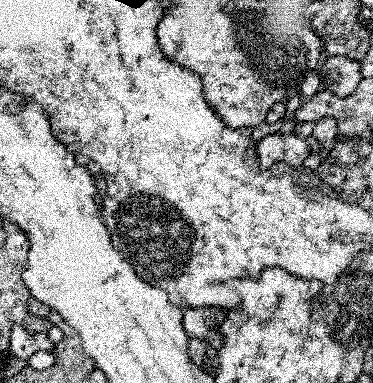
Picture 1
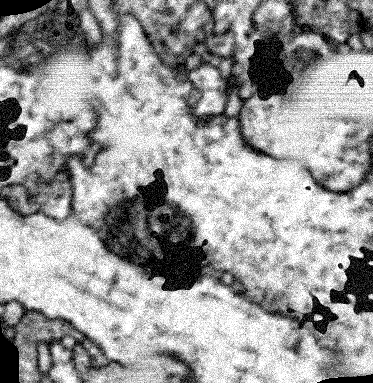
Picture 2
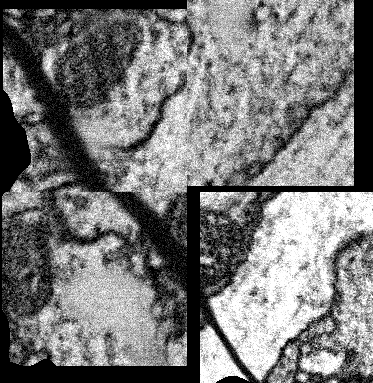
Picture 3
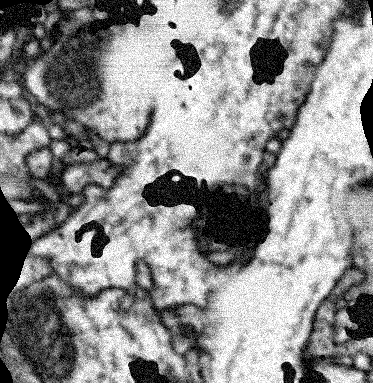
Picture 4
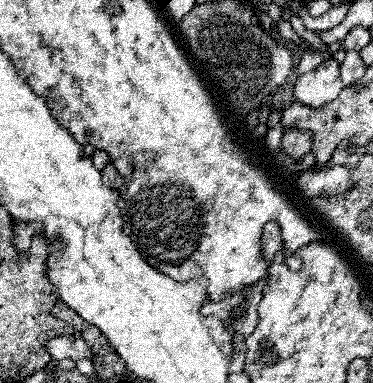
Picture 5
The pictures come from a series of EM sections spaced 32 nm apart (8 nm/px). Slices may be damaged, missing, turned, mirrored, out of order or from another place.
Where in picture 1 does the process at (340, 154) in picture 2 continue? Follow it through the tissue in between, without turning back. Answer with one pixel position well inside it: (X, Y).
(242, 46)

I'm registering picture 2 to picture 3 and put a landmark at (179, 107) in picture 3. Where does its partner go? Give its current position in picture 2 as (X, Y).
(289, 175)

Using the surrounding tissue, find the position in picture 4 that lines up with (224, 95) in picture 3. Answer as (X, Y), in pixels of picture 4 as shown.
(228, 78)

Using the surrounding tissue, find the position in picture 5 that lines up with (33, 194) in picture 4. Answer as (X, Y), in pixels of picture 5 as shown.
(311, 172)

